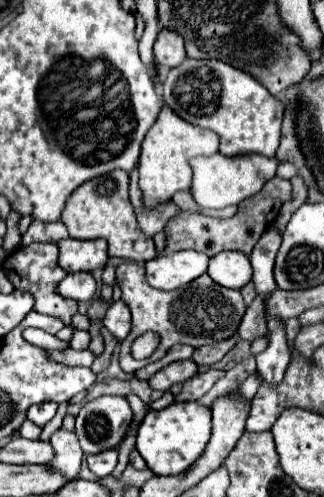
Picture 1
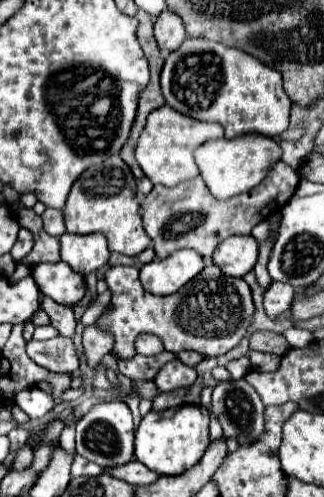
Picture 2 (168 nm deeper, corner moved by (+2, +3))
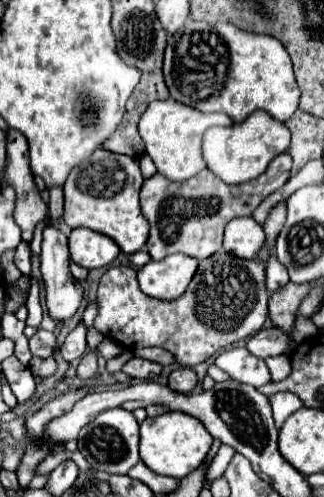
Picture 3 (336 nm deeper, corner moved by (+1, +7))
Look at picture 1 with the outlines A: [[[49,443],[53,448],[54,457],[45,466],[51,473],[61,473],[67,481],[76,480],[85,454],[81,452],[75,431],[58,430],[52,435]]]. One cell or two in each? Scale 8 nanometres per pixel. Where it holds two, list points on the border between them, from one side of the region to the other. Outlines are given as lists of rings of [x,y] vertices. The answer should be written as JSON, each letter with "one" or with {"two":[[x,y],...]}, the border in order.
{"A":"one"}

